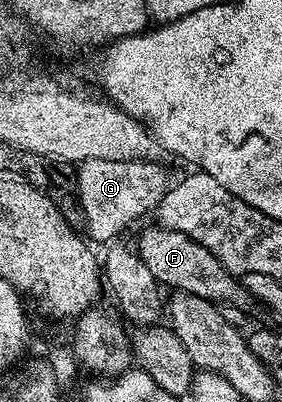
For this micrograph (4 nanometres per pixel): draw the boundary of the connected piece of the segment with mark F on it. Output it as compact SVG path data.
M153 224L141 232L140 239L134 242L134 249L142 264L146 264L150 272L154 272L161 287L172 286L173 291L181 290L194 296L202 296L207 302L234 305L247 316L252 316L258 310L256 297L244 287L243 281L229 272L210 251L202 248L202 244L190 240L190 236Z

